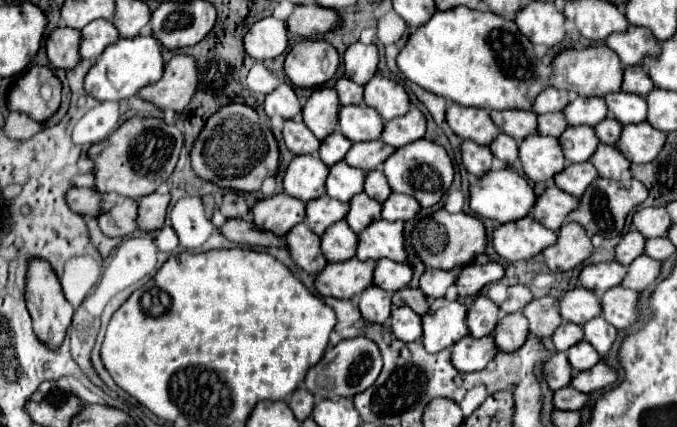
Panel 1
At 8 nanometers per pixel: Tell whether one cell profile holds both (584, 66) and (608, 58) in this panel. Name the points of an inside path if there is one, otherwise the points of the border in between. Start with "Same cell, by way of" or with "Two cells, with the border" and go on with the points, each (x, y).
Same cell, by way of (596, 66)

